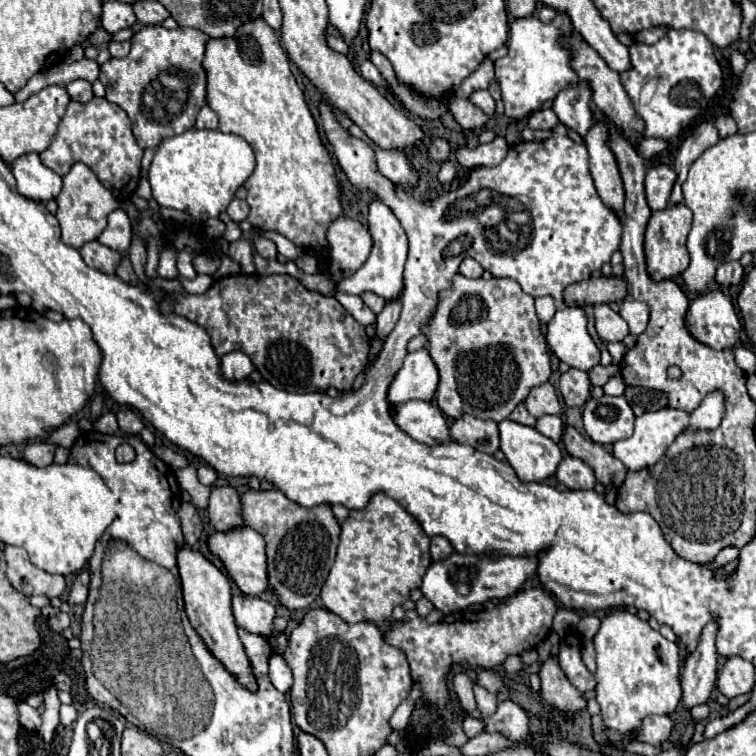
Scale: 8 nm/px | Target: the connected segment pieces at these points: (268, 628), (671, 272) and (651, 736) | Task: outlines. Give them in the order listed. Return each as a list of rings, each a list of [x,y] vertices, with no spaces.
[[[234,596],[232,612],[240,628],[266,638],[272,634],[272,620],[276,616],[276,610],[270,602],[258,596]]]
[[[686,204],[668,206],[650,216],[644,238],[644,254],[646,254],[646,270],[652,280],[674,278],[688,268],[690,256],[686,250],[686,236],[690,232],[690,226],[692,226],[692,210]]]
[[[648,716],[642,722],[642,728],[636,732],[640,742],[650,742],[654,746],[662,744],[668,740],[674,724],[668,716]]]

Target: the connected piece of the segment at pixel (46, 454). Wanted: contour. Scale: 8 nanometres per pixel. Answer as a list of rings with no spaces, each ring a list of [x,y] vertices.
[[[36,442],[24,448],[22,452],[22,460],[28,460],[28,464],[36,464],[38,468],[44,468],[48,464],[52,464],[54,458],[54,444],[44,444],[44,442]]]

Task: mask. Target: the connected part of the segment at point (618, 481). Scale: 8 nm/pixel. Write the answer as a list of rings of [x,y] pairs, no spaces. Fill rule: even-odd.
[[[566,426],[564,434],[562,434],[562,442],[564,448],[568,450],[570,456],[584,460],[596,474],[596,480],[600,484],[614,484],[616,488],[622,486],[624,478],[626,478],[626,468],[620,460],[616,460],[610,452],[606,452],[600,444],[584,438],[578,434],[576,428]]]

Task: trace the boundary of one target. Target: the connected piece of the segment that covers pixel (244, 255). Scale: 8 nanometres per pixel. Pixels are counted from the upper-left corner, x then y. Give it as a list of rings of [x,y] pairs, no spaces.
[[[244,238],[236,240],[228,248],[228,256],[236,260],[242,266],[244,274],[254,274],[254,262],[252,262],[252,244]]]

